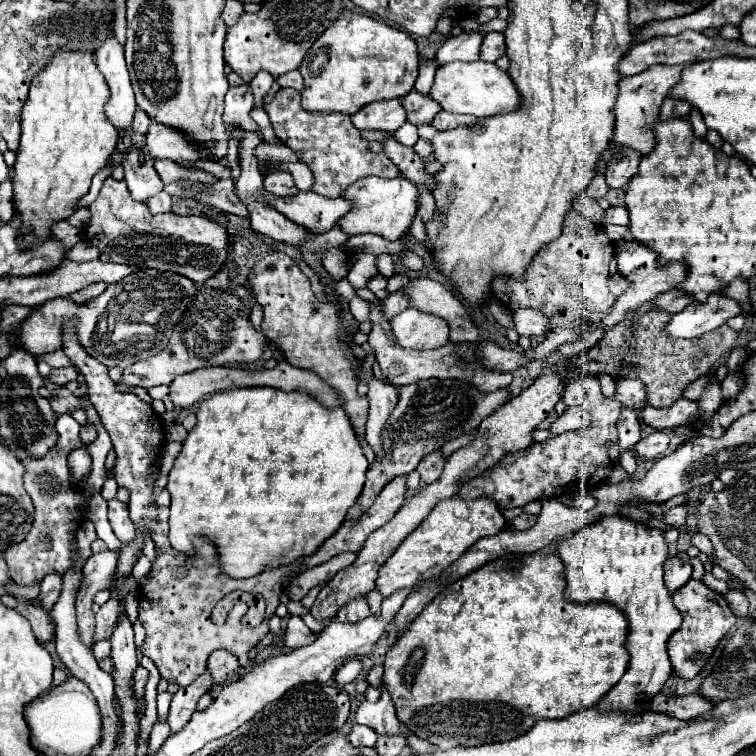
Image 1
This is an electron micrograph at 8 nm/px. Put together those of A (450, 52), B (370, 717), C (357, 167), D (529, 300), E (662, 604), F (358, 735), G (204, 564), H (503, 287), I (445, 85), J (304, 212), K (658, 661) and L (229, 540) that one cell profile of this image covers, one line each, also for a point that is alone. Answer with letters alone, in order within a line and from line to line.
A
B
C
D H
E K
F
G
I
J
L

